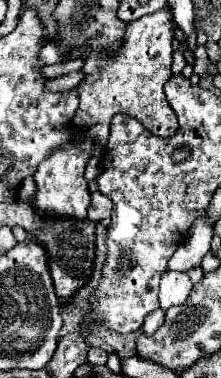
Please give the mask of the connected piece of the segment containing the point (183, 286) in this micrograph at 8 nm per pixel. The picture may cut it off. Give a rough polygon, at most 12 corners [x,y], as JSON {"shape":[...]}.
{"shape":[[164,272],[160,304],[184,304],[192,290],[186,272]]}

